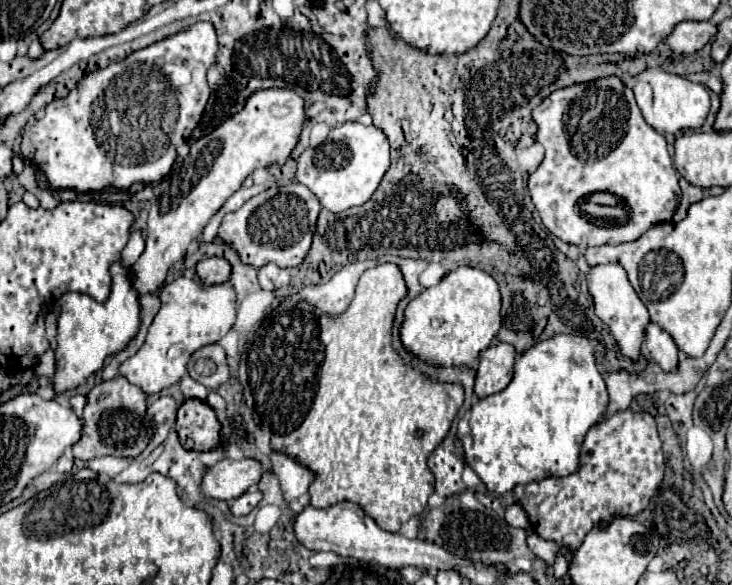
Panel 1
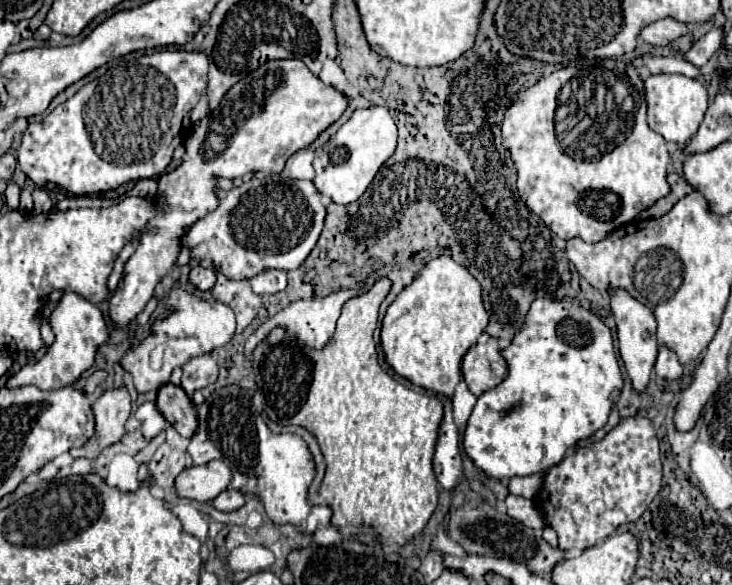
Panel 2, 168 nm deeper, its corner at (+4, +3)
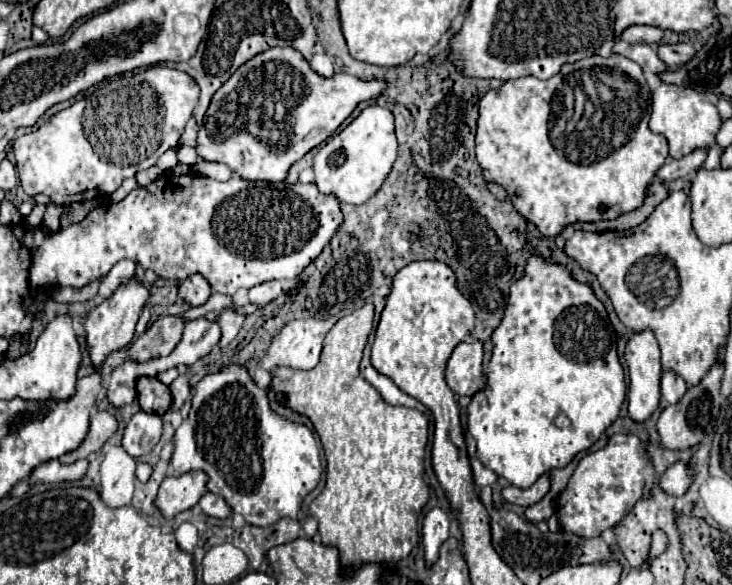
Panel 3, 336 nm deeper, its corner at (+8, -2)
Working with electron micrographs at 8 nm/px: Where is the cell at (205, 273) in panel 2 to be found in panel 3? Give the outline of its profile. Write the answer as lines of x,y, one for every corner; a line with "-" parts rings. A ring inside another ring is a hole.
191,274
179,284
179,298
191,306
201,306
211,296
211,286
201,274

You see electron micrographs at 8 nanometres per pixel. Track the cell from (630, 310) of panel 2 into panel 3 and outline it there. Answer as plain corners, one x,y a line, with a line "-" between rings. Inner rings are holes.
641,330
641,332
631,332
627,346
625,346
625,360
629,368
629,416
635,422
647,420
655,408
659,406
661,392
659,392
659,378
661,378
661,362
659,362
659,348
657,348
657,338
651,330

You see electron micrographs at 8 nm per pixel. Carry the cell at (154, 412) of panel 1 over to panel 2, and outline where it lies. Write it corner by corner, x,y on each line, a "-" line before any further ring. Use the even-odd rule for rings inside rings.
143,403
137,411
135,411
137,421
141,423
141,435
151,441
153,437
157,437
163,427
165,427
165,417
157,411
155,403

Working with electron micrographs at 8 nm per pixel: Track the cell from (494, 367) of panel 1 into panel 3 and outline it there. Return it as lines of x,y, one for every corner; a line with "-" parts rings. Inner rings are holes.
461,342
447,362
445,380
457,396
473,396
483,390
487,386
483,370
483,344

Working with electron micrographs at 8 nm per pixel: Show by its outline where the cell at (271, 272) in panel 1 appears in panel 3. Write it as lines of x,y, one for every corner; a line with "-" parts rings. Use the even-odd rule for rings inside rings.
269,280
269,282
263,282
263,284
253,286
249,290
249,302
251,304
257,304
257,306
265,306
271,300
275,300
281,292
283,292
281,282
279,280

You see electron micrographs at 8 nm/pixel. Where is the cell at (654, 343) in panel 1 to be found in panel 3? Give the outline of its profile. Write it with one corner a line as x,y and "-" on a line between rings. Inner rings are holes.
667,370
661,376
661,396
667,404
675,404
687,390
687,382
679,378
679,374

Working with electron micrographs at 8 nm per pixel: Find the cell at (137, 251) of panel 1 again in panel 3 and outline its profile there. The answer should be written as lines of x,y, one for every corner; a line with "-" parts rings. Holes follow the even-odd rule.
121,260
121,262
117,262
113,268
111,268
111,272
103,278
103,282
99,284
99,298
101,300
107,300
113,292
115,292
115,288
119,286
119,284
123,284
127,278
131,278
135,274
135,262
133,260

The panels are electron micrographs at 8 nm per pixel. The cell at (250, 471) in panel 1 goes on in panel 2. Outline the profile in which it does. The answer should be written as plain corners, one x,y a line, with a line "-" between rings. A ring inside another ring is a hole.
209,461
207,465
183,469
183,473
175,479
175,491
181,499
211,501
227,489
229,481
229,467
223,461

